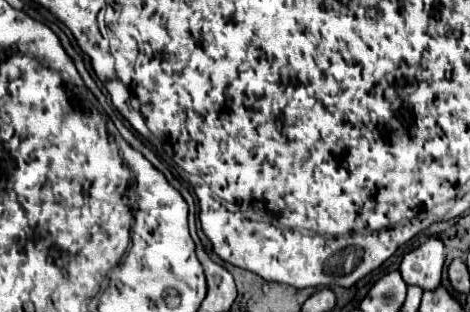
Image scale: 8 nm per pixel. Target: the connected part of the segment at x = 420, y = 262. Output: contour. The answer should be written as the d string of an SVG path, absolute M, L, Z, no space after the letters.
M430 238L426 244L408 252L400 264L400 274L408 286L434 290L440 286L444 266L444 244Z

